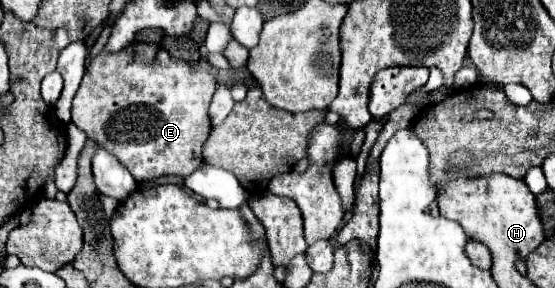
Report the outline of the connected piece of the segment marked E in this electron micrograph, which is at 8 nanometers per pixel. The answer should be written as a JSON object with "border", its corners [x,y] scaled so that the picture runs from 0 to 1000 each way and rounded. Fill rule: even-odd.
{"border":[[[234,153],[216,181],[180,181],[159,229],[130,354],[130,424],[177,507],[209,542],[249,625],[288,611],[342,611],[364,569],[364,500],[378,465],[375,368],[389,319],[389,271],[378,250],[350,243],[335,215],[310,201],[299,174],[270,153]]]}

